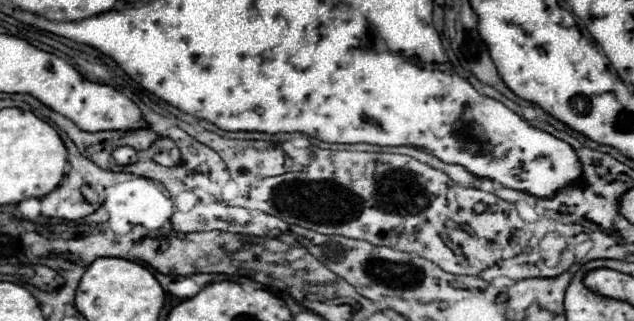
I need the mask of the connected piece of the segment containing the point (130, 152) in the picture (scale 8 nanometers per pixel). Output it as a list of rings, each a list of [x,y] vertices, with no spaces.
[[[119,146],[113,150],[113,158],[117,164],[133,164],[137,162],[137,152],[129,146]]]

